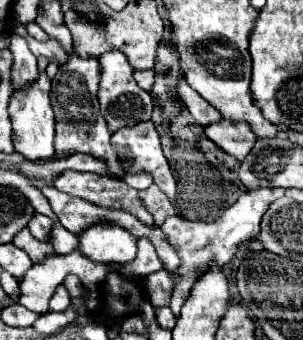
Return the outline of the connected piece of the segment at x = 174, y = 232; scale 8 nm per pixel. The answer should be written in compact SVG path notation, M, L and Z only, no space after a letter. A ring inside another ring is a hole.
M257 188L257 190L245 190L241 192L241 196L237 198L237 202L233 206L229 206L215 222L207 224L207 222L193 222L193 220L187 220L187 218L181 218L181 216L171 216L165 220L165 224L161 226L165 236L171 240L171 244L177 246L179 250L179 256L183 260L181 268L175 272L175 278L177 278L177 284L173 288L173 294L171 294L171 310L175 316L179 316L179 310L183 306L183 302L187 300L189 296L189 290L193 286L193 282L199 278L199 274L205 272L205 268L217 260L219 266L225 266L227 262L231 262L235 250L239 244L247 242L247 240L253 240L257 234L259 234L259 222L261 222L261 216L265 214L265 210L269 208L269 204L273 200L277 200L279 196L283 196L285 190L281 188Z

